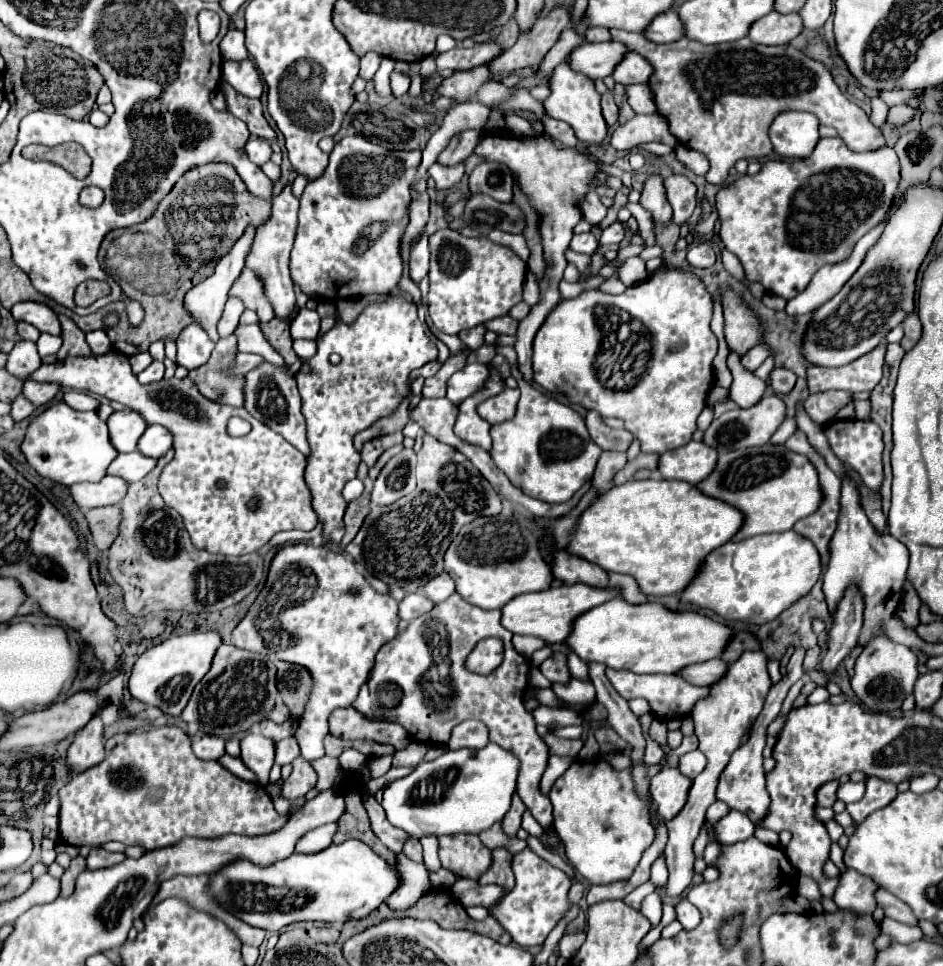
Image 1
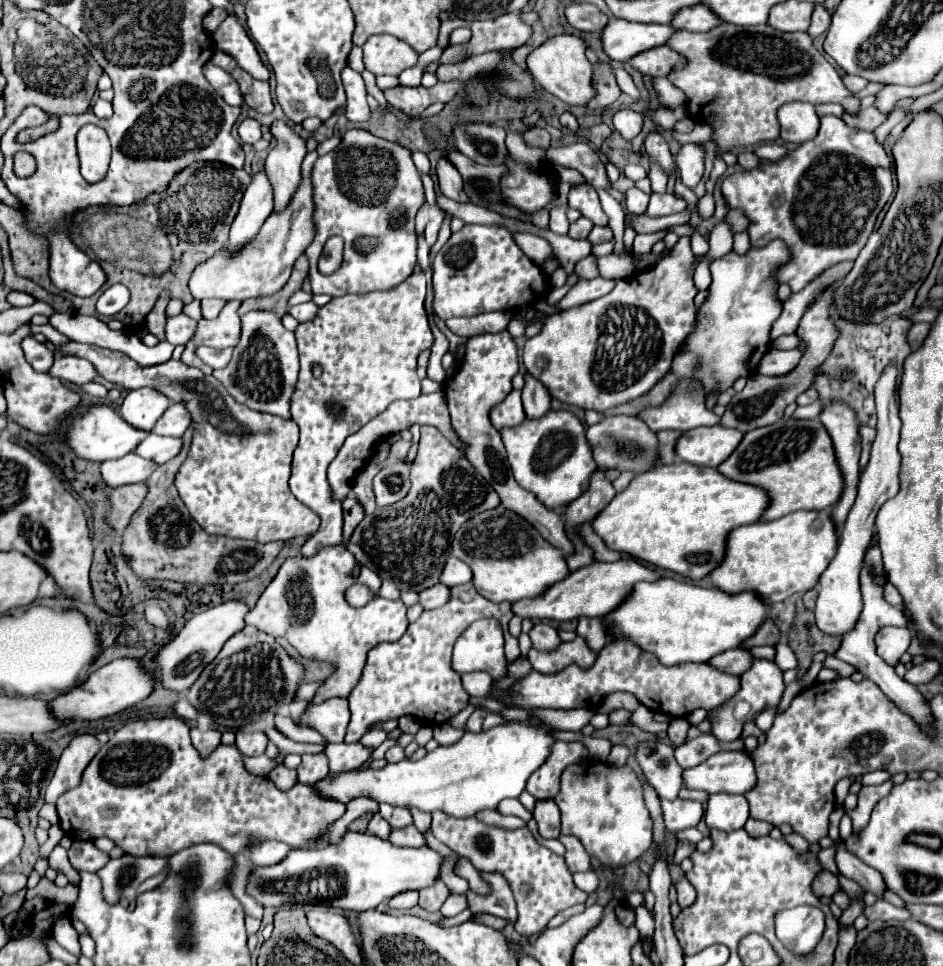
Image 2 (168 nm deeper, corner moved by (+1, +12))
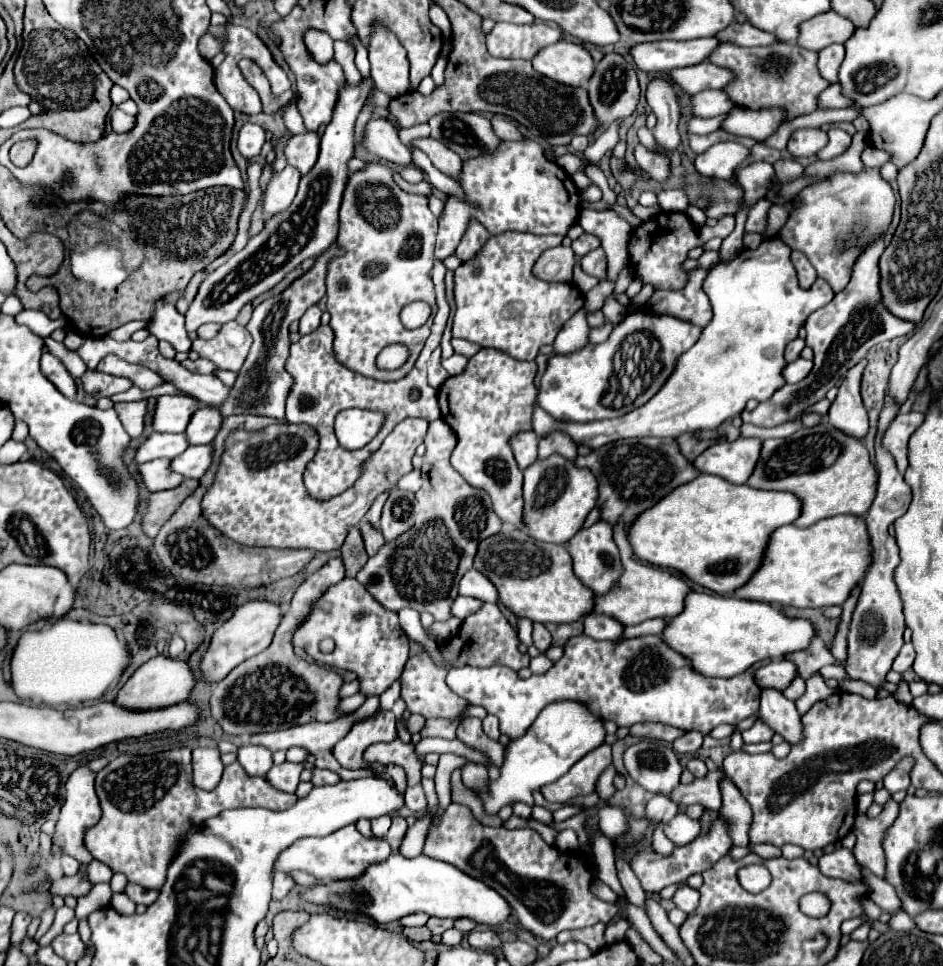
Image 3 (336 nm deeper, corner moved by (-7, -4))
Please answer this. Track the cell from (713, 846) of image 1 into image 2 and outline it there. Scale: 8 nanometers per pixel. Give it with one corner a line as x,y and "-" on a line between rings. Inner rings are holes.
689,828
689,830
683,830
683,832
675,832
673,838
675,838
675,840
687,840
687,842
697,844
697,842
703,840
703,834
701,834
697,828

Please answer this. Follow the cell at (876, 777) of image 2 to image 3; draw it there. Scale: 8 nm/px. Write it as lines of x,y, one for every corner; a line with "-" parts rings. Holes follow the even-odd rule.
903,758
899,764
897,764
897,768
893,768
893,772
889,772
889,776
885,778
885,790
893,796
895,792
899,792
899,790
907,790
909,788
909,770
913,768
913,764
915,764
915,760
911,760
911,758

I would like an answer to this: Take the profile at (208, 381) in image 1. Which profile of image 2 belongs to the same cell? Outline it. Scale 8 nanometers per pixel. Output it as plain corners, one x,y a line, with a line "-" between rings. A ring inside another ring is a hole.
239,300
227,302
215,320
199,320
195,336
189,340
187,348
195,352
197,346
205,344
211,348
231,348
237,344
241,334
241,320
237,314

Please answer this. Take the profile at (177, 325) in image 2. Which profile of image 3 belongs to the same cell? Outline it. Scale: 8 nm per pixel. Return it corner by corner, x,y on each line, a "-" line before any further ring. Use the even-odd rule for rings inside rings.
163,300
157,302
149,332
159,340
167,340
177,352
191,352
191,338
185,330
185,318
175,310
175,306
163,304

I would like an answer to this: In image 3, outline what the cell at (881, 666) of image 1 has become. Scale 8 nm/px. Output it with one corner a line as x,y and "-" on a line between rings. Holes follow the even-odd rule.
905,644
905,646
899,650
899,654
897,654
895,662
893,662
893,670
905,672
907,668
913,666
913,660
915,660
915,650
913,650
911,644

